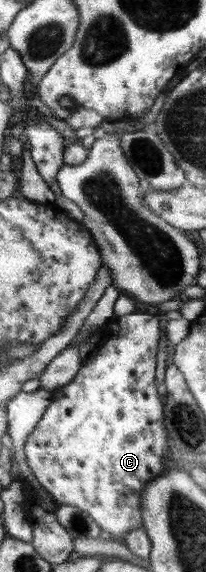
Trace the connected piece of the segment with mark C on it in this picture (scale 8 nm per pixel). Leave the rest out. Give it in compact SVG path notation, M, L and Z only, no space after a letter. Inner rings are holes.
M134 312L110 318L104 326L100 327L100 338L97 341L99 344L94 353L83 362L76 377L68 385L63 385L52 392L50 405L24 444L26 461L32 469L32 473L39 485L54 498L54 501L57 501L59 505L71 505L85 511L104 531L108 531L112 538L118 540L125 533L143 527L140 503L142 490L148 481L166 471L164 461L166 461L166 453L168 453L168 436L164 427L163 404L156 391L156 382L154 382L156 354L158 353L158 341L160 341L162 328L163 319L160 316L145 312Z

